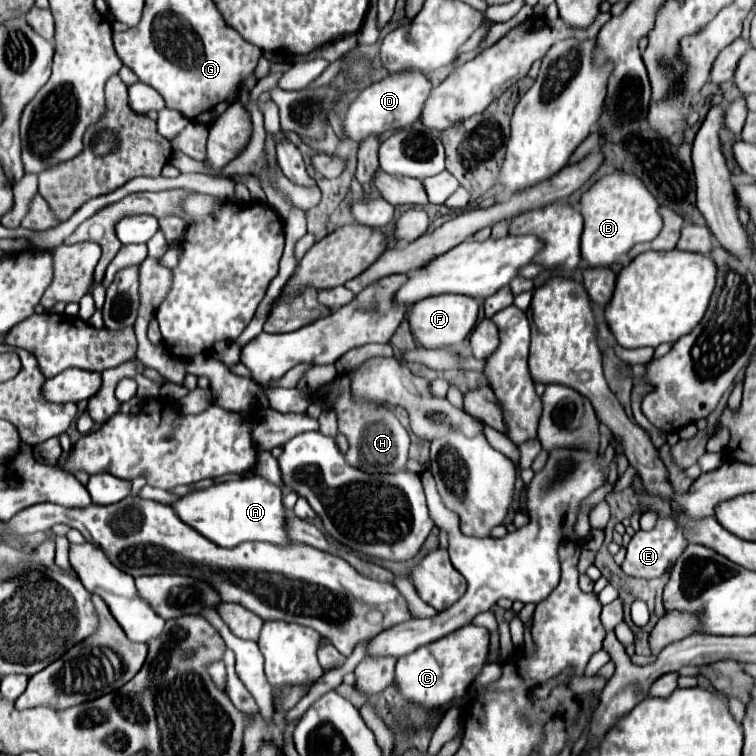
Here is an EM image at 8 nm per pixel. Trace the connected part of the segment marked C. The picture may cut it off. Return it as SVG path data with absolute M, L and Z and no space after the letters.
M466 625L456 629L454 633L432 641L410 655L404 655L396 663L396 685L400 693L408 701L416 701L424 707L440 707L454 701L464 699L466 689L472 685L472 681L480 675L482 667L486 665L488 657L488 643L490 633L486 627L478 625Z

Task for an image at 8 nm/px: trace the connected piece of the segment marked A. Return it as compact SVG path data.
M258 475L190 491L188 495L176 499L172 509L176 509L176 515L186 525L220 547L236 547L242 541L268 541L276 545L286 545L290 541L284 527L286 517L282 507L282 489Z

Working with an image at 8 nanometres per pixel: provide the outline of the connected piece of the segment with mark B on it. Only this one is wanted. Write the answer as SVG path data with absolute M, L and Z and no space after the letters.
M604 175L582 197L580 213L584 217L582 259L590 267L610 267L620 255L626 255L636 243L652 241L662 229L658 201L636 175Z

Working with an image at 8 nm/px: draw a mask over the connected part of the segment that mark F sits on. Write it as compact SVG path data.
M436 295L422 299L412 305L408 323L412 339L422 349L442 349L442 347L458 347L474 329L478 319L478 301L466 295Z

